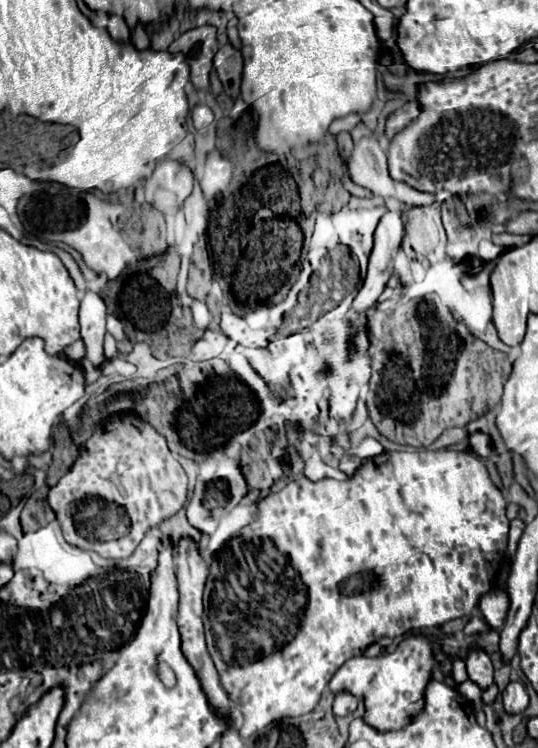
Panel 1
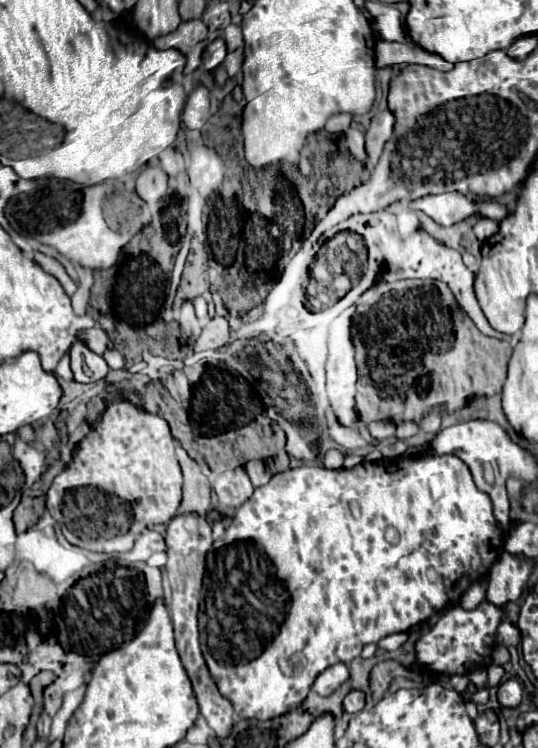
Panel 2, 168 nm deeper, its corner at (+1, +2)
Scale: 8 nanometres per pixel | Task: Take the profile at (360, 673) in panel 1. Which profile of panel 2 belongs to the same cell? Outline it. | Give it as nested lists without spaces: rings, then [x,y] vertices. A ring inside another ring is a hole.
[[[334,664],[330,668],[326,668],[314,682],[314,690],[322,696],[330,696],[338,686],[342,686],[344,682],[350,680],[350,668],[346,664]]]

